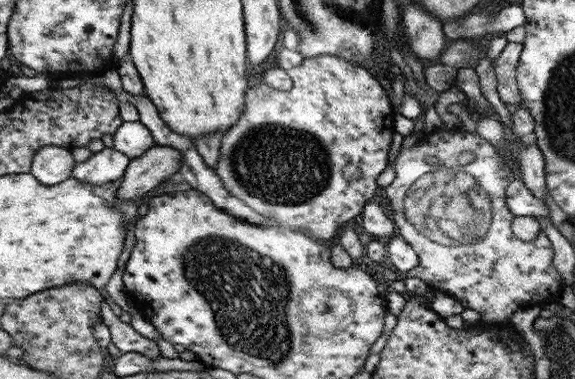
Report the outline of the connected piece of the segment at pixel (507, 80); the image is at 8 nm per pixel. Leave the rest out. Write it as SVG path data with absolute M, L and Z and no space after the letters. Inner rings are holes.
M507 42L499 57L493 61L497 80L497 93L500 99L511 109L524 107L519 84L517 84L517 67L522 53L522 45L516 42Z

